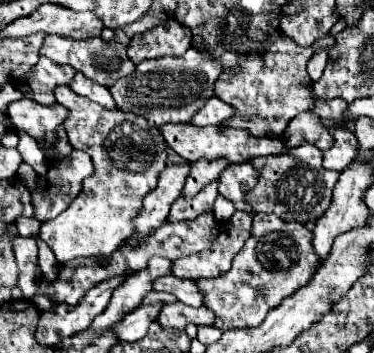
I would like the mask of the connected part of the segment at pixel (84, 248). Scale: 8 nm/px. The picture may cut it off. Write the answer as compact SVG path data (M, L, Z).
M57 87L57 103L69 109L65 129L73 149L87 151L95 163L95 175L83 181L81 193L67 211L41 225L41 239L53 249L59 263L77 257L111 255L119 243L131 235L131 219L141 211L143 197L155 189L159 173L167 165L167 143L155 127L141 115L129 111L109 111L101 105L75 95L69 87Z

